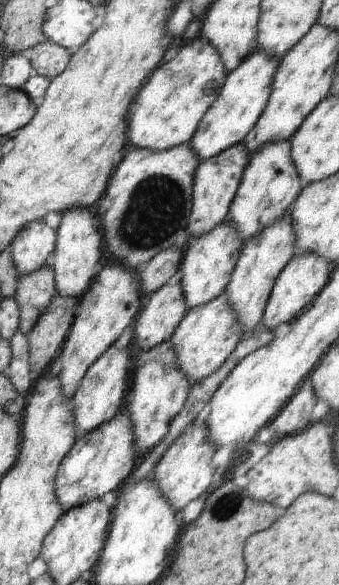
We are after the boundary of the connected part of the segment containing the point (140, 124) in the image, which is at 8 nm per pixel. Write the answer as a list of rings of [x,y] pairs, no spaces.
[[[185,42],[150,75],[137,96],[137,101],[132,103],[132,114],[129,120],[131,147],[168,150],[178,145],[189,144],[213,102],[220,97],[228,75],[229,69],[220,51],[211,42]]]

